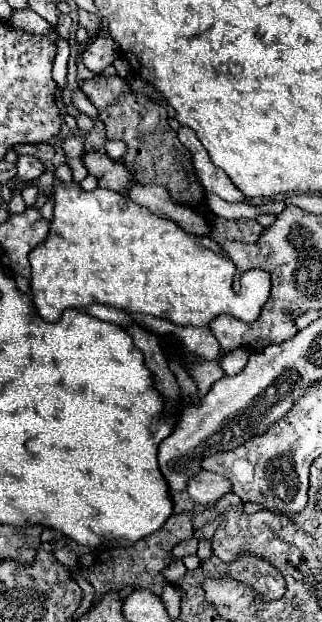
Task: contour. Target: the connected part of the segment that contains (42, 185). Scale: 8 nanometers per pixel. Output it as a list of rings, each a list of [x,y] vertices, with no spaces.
[[[47,170],[45,174],[41,174],[37,180],[33,180],[33,182],[23,182],[23,188],[25,186],[29,186],[29,184],[35,184],[39,190],[45,190],[49,196],[51,196],[51,184],[53,184],[53,172],[51,170]]]

